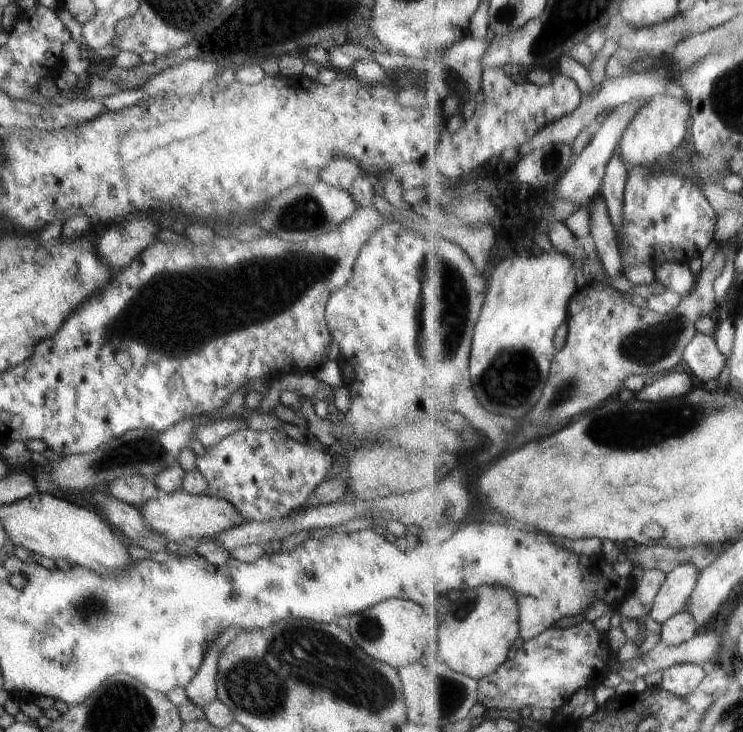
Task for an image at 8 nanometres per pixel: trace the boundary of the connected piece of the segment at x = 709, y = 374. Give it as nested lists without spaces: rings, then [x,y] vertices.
[[[702,332],[686,349],[685,361],[700,380],[710,382],[716,380],[726,368],[726,356],[720,352],[715,335],[706,335]]]

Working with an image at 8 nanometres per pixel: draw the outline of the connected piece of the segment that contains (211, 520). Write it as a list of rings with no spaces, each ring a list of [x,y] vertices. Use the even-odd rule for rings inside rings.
[[[182,489],[174,494],[160,492],[159,496],[144,502],[138,512],[142,514],[144,522],[154,528],[156,534],[166,536],[167,542],[179,542],[186,538],[212,538],[224,531],[238,528],[246,524],[246,520],[234,510],[232,504],[227,504],[224,500],[213,498],[207,495],[192,495]]]

